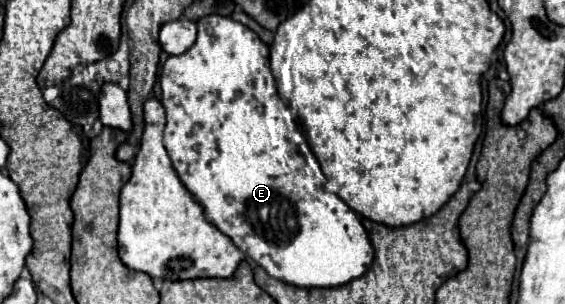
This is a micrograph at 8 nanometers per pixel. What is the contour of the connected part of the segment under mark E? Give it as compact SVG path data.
M204 16L200 20L196 20L196 28L198 28L198 38L194 42L194 46L190 50L186 50L180 56L170 56L164 66L162 66L162 76L160 76L160 86L162 86L162 96L160 102L166 110L166 130L164 130L164 146L168 150L168 156L174 164L174 170L178 172L180 180L184 182L184 186L192 192L192 196L202 204L206 218L220 228L220 232L224 232L226 236L232 238L232 242L244 252L248 254L256 264L260 264L270 276L292 284L292 286L302 286L302 288L332 288L332 286L342 286L348 284L350 280L362 276L374 258L374 248L370 244L368 238L368 230L364 226L362 220L368 220L360 214L356 214L352 208L348 208L348 204L338 196L340 186L334 180L326 180L318 160L314 158L310 146L304 136L304 132L300 130L296 118L292 116L290 108L285 102L280 100L278 90L276 90L276 82L274 76L270 72L270 60L268 60L268 46L258 38L256 32L252 32L248 26L226 18L226 16Z

